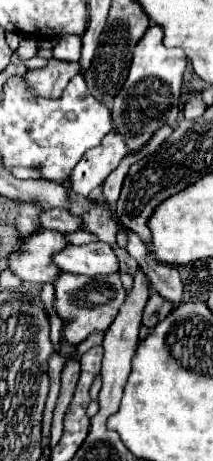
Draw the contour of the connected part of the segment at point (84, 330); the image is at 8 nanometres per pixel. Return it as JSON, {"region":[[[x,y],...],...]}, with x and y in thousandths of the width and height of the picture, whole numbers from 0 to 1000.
{"region":[[[545,588],[545,597],[469,597],[469,601],[291,592],[263,605],[254,623],[263,623],[263,675],[300,696],[300,731],[338,748],[394,740],[432,718],[498,718],[516,701],[545,692],[592,649],[592,631],[563,610],[563,588]]]}

